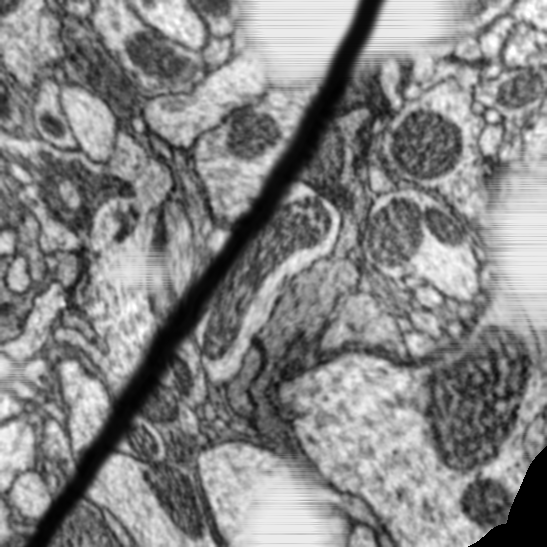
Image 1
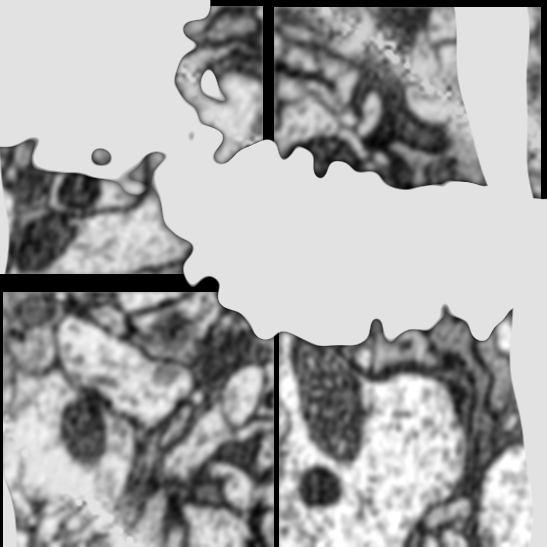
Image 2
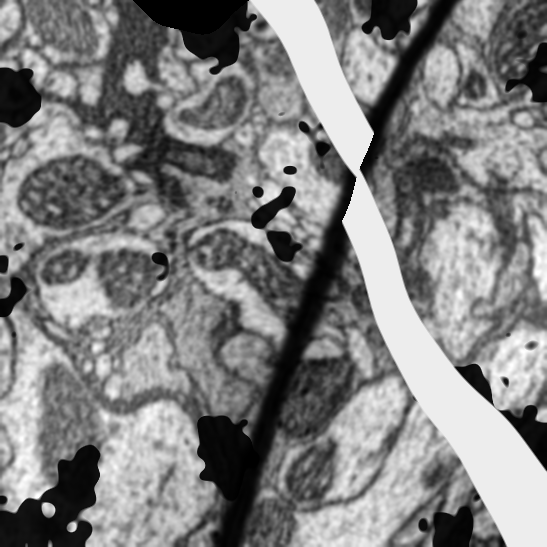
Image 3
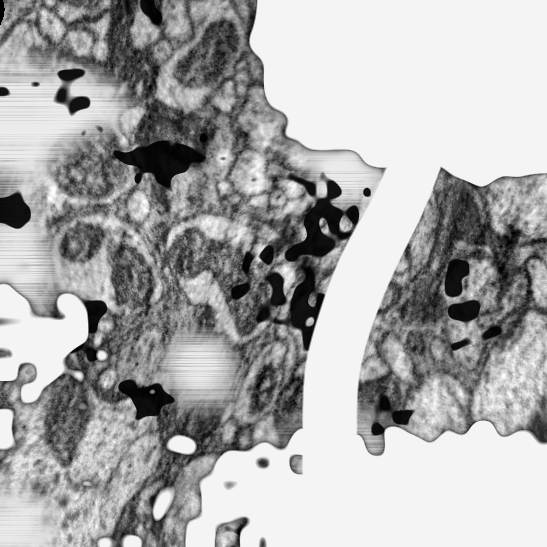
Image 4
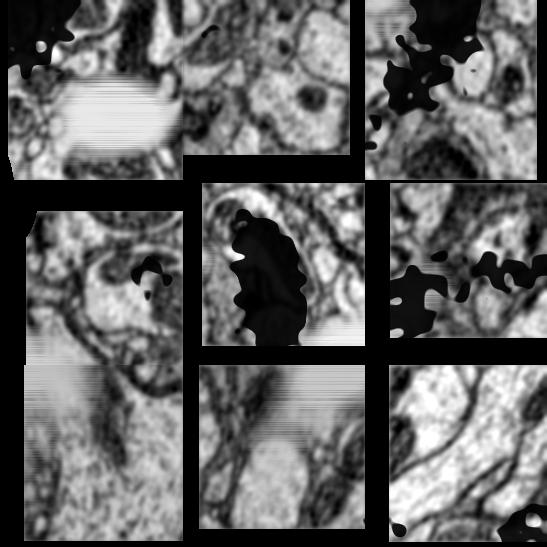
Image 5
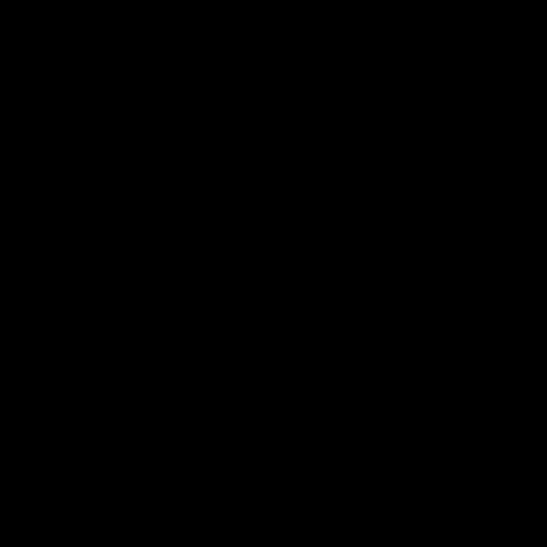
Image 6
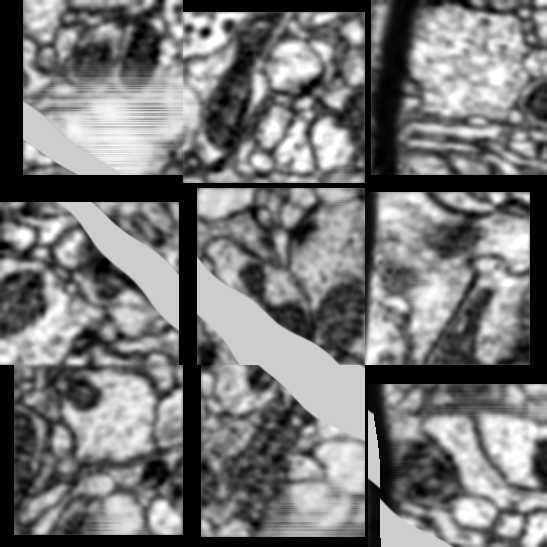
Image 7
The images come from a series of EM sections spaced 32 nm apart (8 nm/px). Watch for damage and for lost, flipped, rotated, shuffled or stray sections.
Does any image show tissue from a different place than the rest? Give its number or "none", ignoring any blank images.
7

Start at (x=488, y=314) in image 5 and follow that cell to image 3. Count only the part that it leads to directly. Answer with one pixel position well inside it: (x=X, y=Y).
(x=460, y=257)

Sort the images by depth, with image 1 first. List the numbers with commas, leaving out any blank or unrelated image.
1, 2, 3, 4, 5

